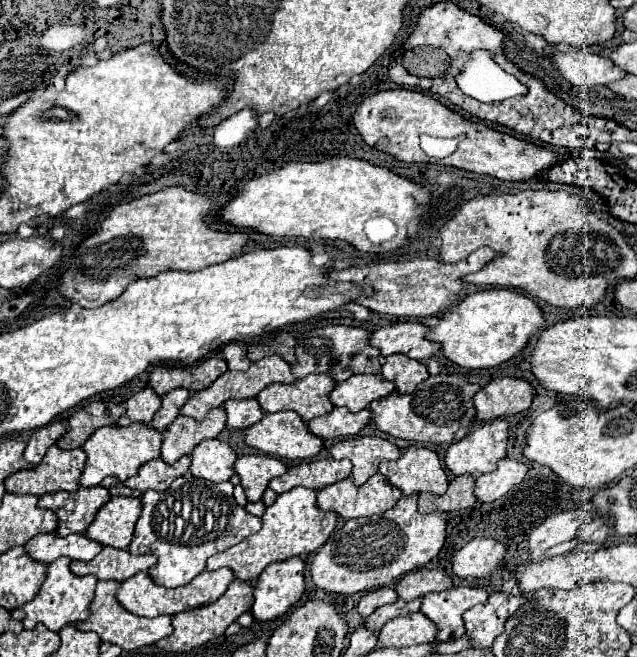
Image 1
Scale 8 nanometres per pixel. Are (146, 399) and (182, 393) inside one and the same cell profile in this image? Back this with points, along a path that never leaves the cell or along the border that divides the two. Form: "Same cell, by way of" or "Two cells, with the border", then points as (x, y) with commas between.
Two cells, with the border (151, 423), (154, 414), (158, 412), (158, 410), (161, 408), (161, 397)

